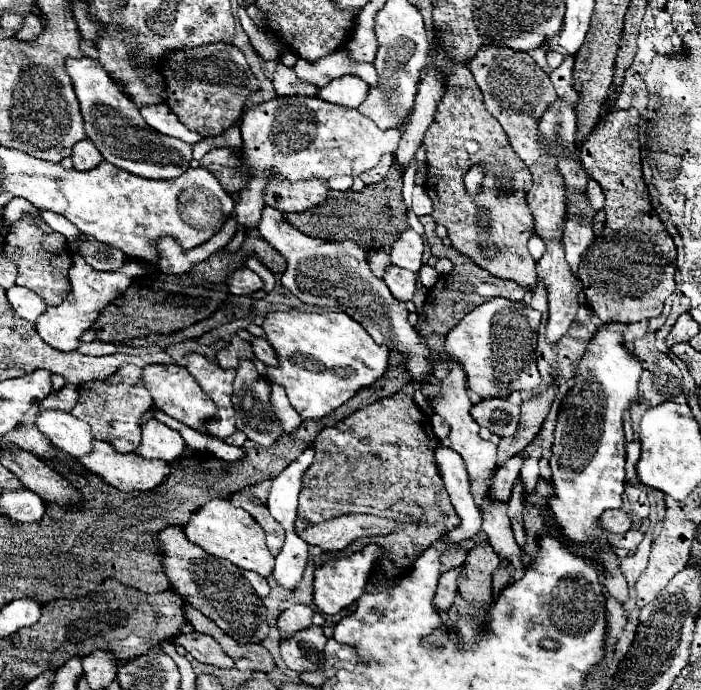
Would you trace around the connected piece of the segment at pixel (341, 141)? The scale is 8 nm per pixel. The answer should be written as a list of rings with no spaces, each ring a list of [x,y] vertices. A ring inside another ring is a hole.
[[[274,95],[268,101],[246,109],[240,125],[242,133],[242,163],[248,171],[248,183],[236,205],[238,225],[254,229],[266,207],[264,189],[268,175],[282,175],[286,181],[330,179],[338,175],[358,177],[378,165],[382,153],[396,153],[400,131],[378,129],[372,119],[360,115],[358,109],[334,105],[318,97],[282,97]]]

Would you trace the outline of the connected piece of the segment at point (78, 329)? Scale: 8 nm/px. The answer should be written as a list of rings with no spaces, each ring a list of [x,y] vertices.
[[[72,253],[72,265],[68,269],[68,275],[72,285],[72,291],[68,293],[68,297],[60,305],[48,307],[36,323],[36,331],[40,333],[40,337],[58,351],[74,351],[78,347],[78,337],[96,321],[98,311],[104,309],[110,301],[114,301],[114,297],[122,295],[128,289],[128,277],[134,277],[134,275],[128,275],[128,267],[122,267],[114,273],[96,271],[78,253]]]

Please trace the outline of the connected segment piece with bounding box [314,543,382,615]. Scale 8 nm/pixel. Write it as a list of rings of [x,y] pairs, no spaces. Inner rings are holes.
[[[368,543],[362,547],[362,551],[356,551],[346,557],[338,557],[334,561],[324,561],[314,575],[314,603],[328,615],[334,615],[340,609],[352,605],[364,593],[368,575],[372,573],[380,555],[382,555],[382,547],[376,543]]]

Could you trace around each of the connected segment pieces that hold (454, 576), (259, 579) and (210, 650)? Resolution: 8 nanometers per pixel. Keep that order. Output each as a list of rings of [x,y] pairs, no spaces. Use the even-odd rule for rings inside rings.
[[[458,565],[458,567],[452,567],[450,571],[446,571],[440,581],[438,581],[438,591],[436,591],[436,597],[434,597],[434,605],[438,609],[438,613],[442,611],[448,611],[450,605],[454,603],[454,597],[458,595],[458,579],[464,571],[464,565]]]
[[[244,571],[244,577],[250,581],[250,585],[254,587],[254,591],[256,591],[260,597],[268,595],[270,587],[268,587],[268,581],[266,581],[266,577],[262,577],[262,575],[254,573],[254,571]]]
[[[194,633],[194,635],[178,635],[172,639],[174,645],[182,645],[194,659],[220,667],[220,669],[232,669],[234,661],[222,651],[222,647],[218,645],[216,639],[212,639],[210,635],[202,635],[202,633]]]

